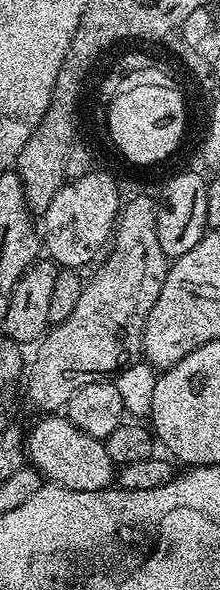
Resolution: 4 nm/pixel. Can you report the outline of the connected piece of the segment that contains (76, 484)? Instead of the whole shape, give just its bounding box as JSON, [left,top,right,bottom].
[27,413,115,491]

